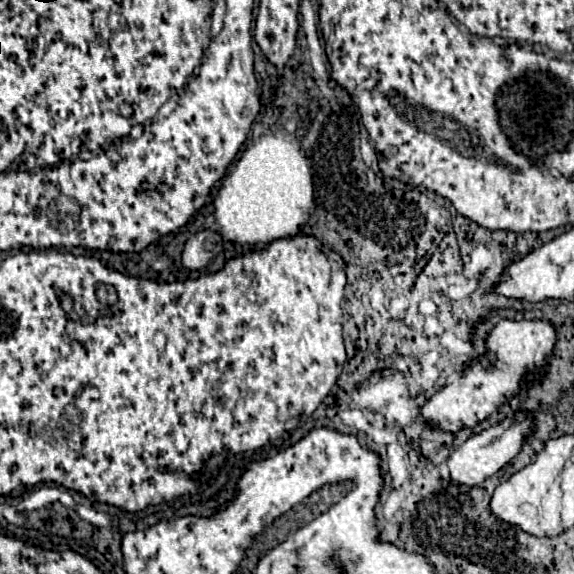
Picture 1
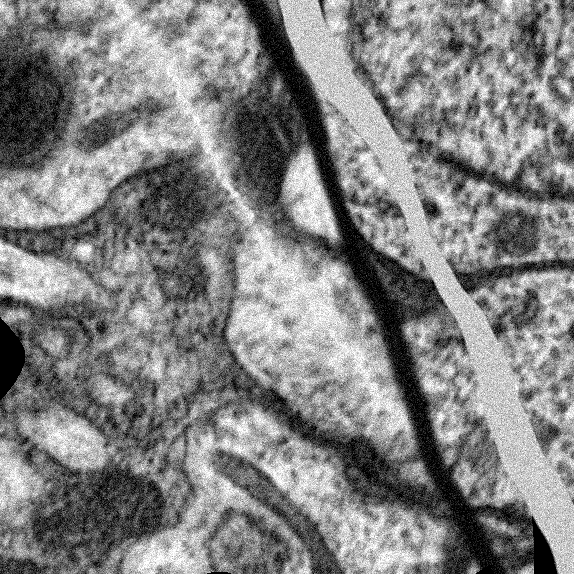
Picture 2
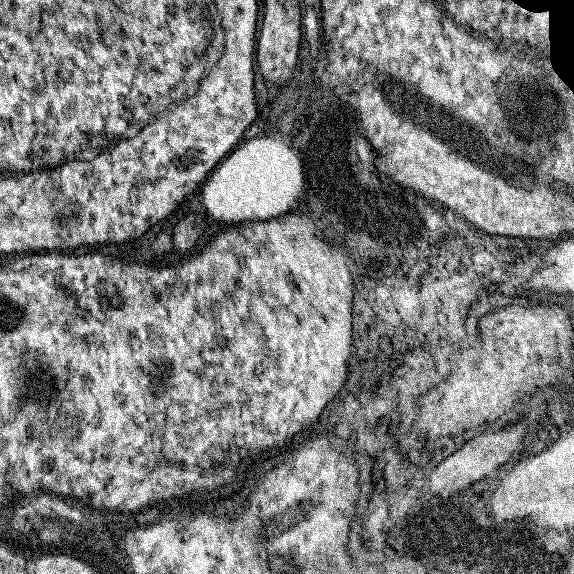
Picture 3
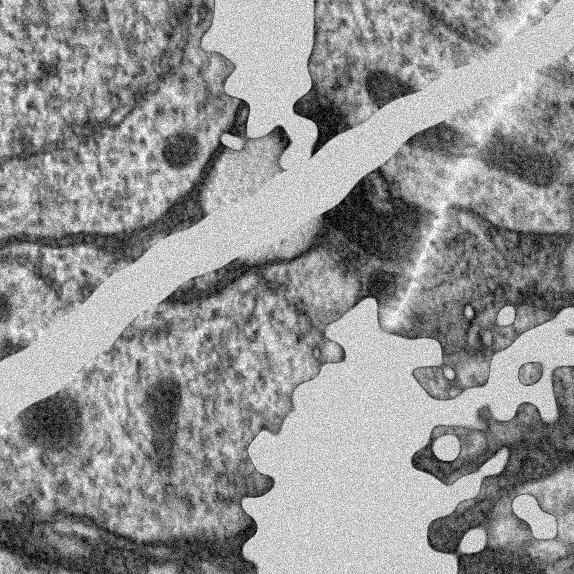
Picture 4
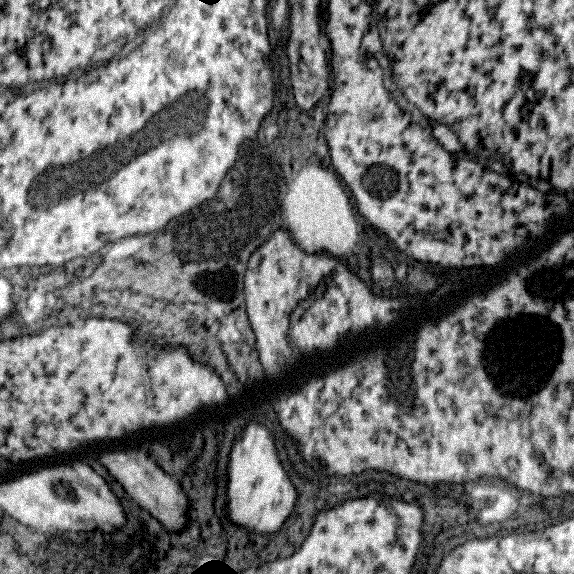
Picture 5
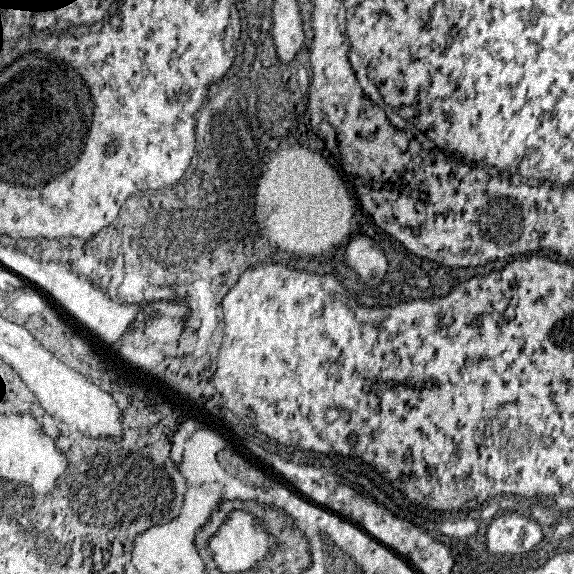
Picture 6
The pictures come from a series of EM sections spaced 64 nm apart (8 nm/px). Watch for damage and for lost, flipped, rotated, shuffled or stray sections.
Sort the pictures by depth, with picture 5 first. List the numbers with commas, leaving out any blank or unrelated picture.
5, 4, 3, 1, 2, 6

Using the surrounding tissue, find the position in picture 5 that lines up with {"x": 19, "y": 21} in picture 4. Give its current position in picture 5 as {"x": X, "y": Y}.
{"x": 559, "y": 26}

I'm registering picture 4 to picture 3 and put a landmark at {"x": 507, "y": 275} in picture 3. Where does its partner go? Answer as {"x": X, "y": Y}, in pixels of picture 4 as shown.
{"x": 513, "y": 276}

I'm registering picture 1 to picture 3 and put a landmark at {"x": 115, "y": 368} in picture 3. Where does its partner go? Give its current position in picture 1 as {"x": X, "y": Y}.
{"x": 114, "y": 373}

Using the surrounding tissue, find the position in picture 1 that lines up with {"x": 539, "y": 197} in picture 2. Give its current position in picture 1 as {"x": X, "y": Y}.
{"x": 38, "y": 174}

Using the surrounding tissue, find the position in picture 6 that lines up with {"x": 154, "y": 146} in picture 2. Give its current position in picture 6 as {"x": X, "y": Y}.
{"x": 153, "y": 166}

